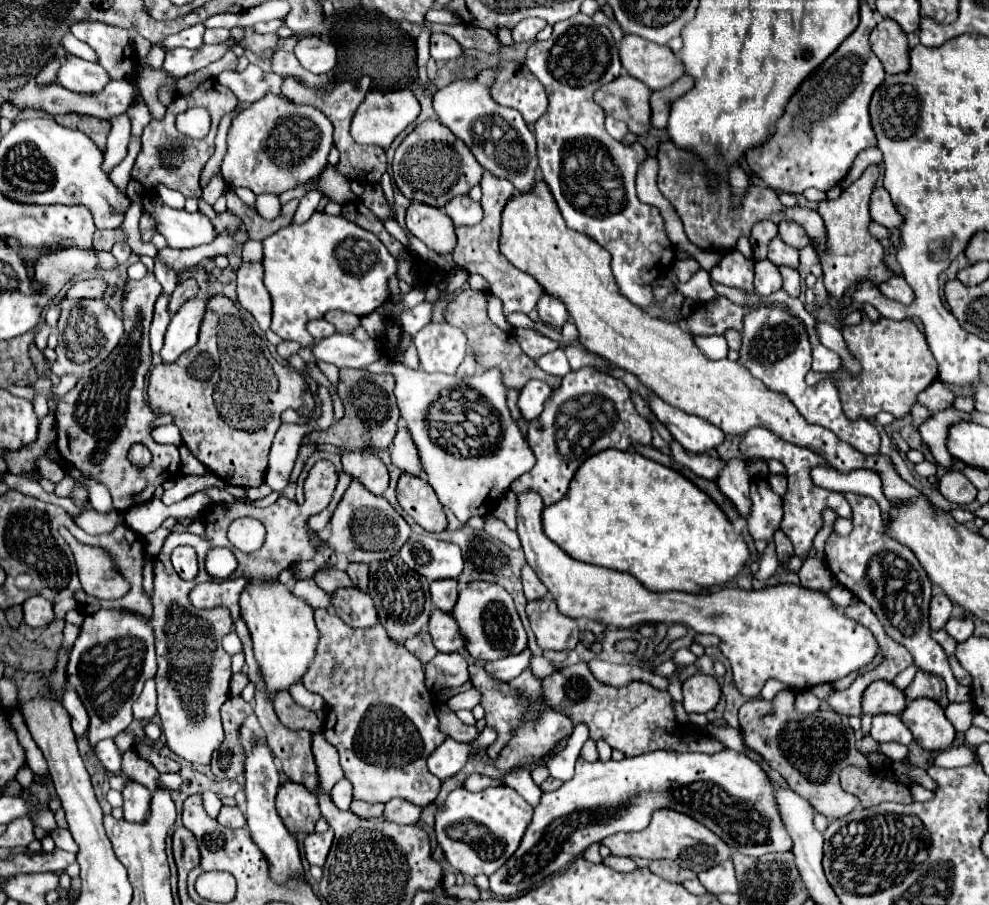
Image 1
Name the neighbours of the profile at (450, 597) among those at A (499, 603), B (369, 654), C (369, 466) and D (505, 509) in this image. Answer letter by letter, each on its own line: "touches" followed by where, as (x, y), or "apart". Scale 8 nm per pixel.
A: touches (456, 601)
B: apart
C: apart
D: apart

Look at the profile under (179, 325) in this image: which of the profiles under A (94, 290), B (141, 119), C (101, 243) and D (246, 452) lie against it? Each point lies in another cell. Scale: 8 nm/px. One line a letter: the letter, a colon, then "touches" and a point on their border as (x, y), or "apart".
A: apart
B: apart
C: apart
D: touches (196, 339)

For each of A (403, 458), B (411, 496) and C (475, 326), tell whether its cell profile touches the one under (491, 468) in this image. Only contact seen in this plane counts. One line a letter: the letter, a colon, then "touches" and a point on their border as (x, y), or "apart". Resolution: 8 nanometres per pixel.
A: touches (416, 449)
B: touches (434, 492)
C: touches (502, 374)

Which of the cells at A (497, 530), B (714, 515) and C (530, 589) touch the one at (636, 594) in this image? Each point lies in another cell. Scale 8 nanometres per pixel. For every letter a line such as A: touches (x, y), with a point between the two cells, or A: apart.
A: touches (519, 539)
B: touches (606, 567)
C: touches (537, 576)

